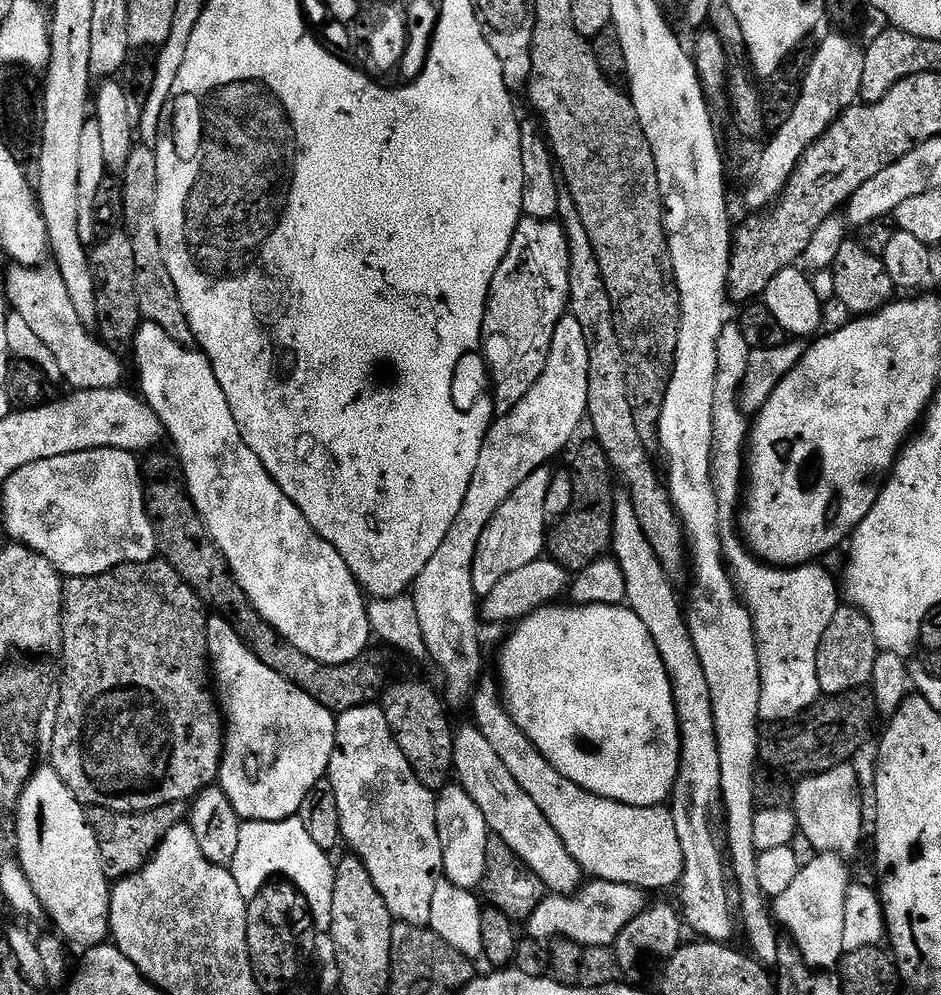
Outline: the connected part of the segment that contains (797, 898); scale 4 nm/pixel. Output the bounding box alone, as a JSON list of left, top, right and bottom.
[774,852,850,970]

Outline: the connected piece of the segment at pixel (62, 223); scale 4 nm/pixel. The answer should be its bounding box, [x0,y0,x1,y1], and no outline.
[38,47,96,322]

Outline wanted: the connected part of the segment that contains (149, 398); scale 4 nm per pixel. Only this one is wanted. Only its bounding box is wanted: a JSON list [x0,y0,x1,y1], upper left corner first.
[134,323,373,664]

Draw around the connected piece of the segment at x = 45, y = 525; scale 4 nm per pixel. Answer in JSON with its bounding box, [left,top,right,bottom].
[2,448,157,577]

